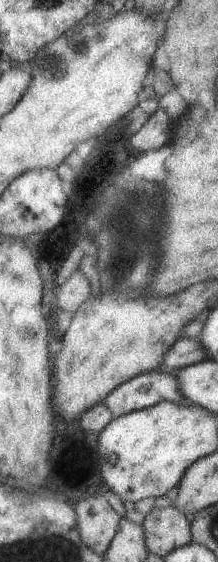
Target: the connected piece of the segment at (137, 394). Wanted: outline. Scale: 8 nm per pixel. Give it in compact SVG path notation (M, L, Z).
M158 370L143 372L123 382L112 390L103 400L103 404L107 406L112 416L117 417L163 401L183 405L186 400L179 392L175 376L172 373Z

